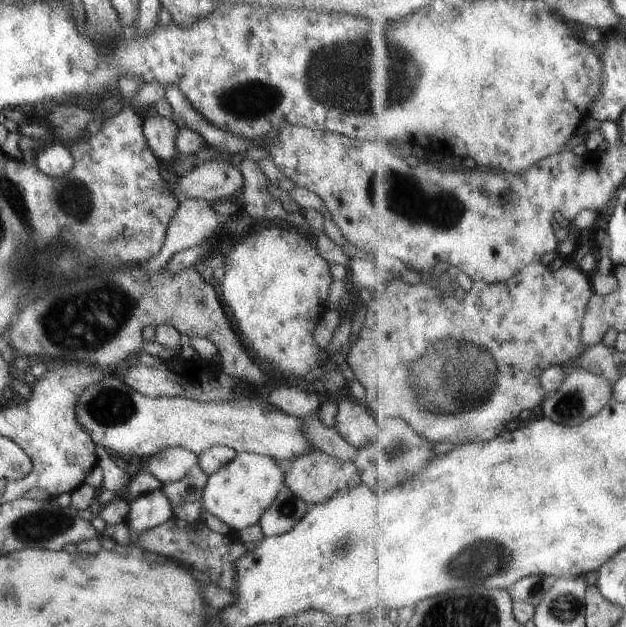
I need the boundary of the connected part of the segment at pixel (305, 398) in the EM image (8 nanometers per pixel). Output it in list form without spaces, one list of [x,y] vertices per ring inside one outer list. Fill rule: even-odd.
[[[284,383],[268,392],[268,402],[280,409],[280,412],[302,420],[308,416],[318,416],[322,406],[316,393]]]

